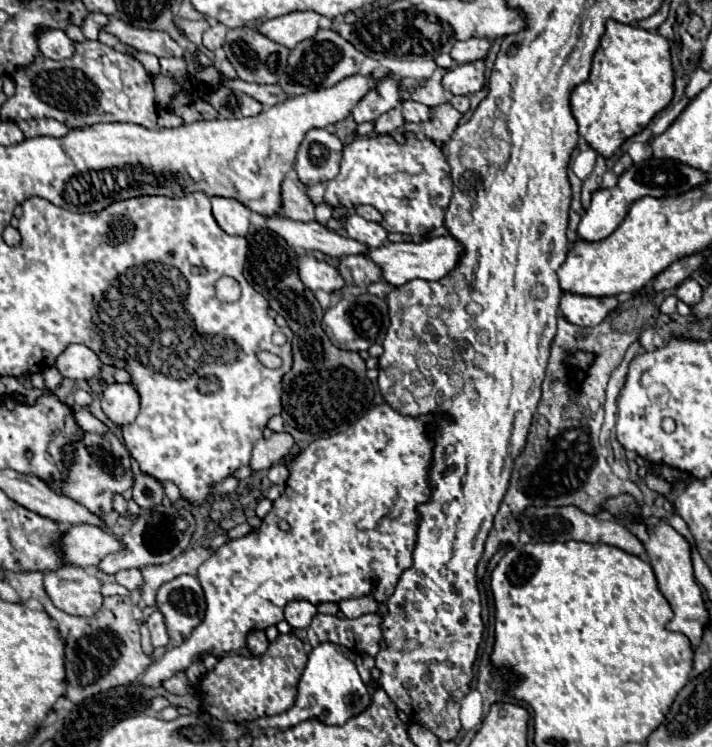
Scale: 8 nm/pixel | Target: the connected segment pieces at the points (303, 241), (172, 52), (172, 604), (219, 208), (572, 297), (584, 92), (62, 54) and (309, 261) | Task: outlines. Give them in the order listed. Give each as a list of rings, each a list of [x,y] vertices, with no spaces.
[[[272,216],[266,218],[270,230],[280,234],[288,246],[294,250],[320,250],[326,256],[332,258],[342,258],[350,254],[366,254],[370,248],[366,244],[356,244],[356,240],[342,236],[338,232],[332,232],[318,222],[296,222],[286,216]]]
[[[108,18],[108,24],[102,32],[110,32],[124,46],[132,46],[140,52],[150,52],[158,58],[162,56],[184,56],[184,50],[168,36],[168,32],[150,30],[150,28],[132,28],[122,18]]]
[[[178,576],[164,584],[156,596],[158,610],[164,614],[168,636],[180,644],[200,624],[206,604],[198,578]]]
[[[212,198],[212,214],[218,226],[230,236],[246,236],[250,226],[250,210],[238,200]]]
[[[564,292],[560,298],[562,316],[576,326],[596,326],[616,306],[618,306],[618,302],[614,296],[596,298],[596,296],[576,296],[576,294]]]
[[[608,20],[606,32],[600,40],[600,48],[594,54],[590,78],[572,90],[570,104],[572,104],[572,114],[578,122],[580,136],[598,154],[610,158],[628,138],[642,132],[650,124],[650,120],[670,104],[672,92],[674,92],[674,70],[670,62],[668,40],[660,36],[658,32],[650,32],[638,26],[628,26],[616,20]]]
[[[42,30],[38,34],[38,44],[40,52],[52,60],[66,60],[68,56],[76,54],[74,42],[62,30]]]
[[[298,254],[298,276],[310,290],[334,292],[344,286],[342,276],[324,260],[316,260],[312,254]]]

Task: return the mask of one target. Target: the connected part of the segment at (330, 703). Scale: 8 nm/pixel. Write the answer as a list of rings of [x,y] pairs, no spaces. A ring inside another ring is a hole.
[[[324,642],[310,652],[308,664],[302,672],[300,682],[298,682],[298,696],[296,696],[294,706],[290,710],[286,710],[284,714],[260,718],[260,720],[246,722],[246,724],[252,730],[254,728],[282,728],[282,730],[286,730],[286,728],[292,728],[304,720],[320,720],[324,724],[342,726],[352,716],[358,716],[360,712],[368,710],[370,704],[372,704],[372,696],[370,696],[368,688],[364,686],[364,682],[360,680],[360,674],[352,662],[350,652],[342,646],[334,646],[330,642]]]

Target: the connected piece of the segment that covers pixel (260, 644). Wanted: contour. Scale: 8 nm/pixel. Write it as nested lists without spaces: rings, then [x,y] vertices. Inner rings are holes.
[[[252,632],[248,636],[248,650],[252,654],[264,654],[266,648],[268,648],[268,640],[266,640],[264,632]]]

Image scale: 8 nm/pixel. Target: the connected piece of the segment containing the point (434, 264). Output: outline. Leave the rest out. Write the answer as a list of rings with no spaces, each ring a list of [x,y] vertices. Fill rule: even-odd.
[[[442,236],[442,238],[424,240],[424,242],[398,242],[382,248],[372,248],[366,256],[380,266],[386,282],[390,282],[392,286],[404,286],[414,278],[420,278],[420,280],[444,278],[450,270],[456,268],[458,260],[464,256],[464,246],[452,236]]]

